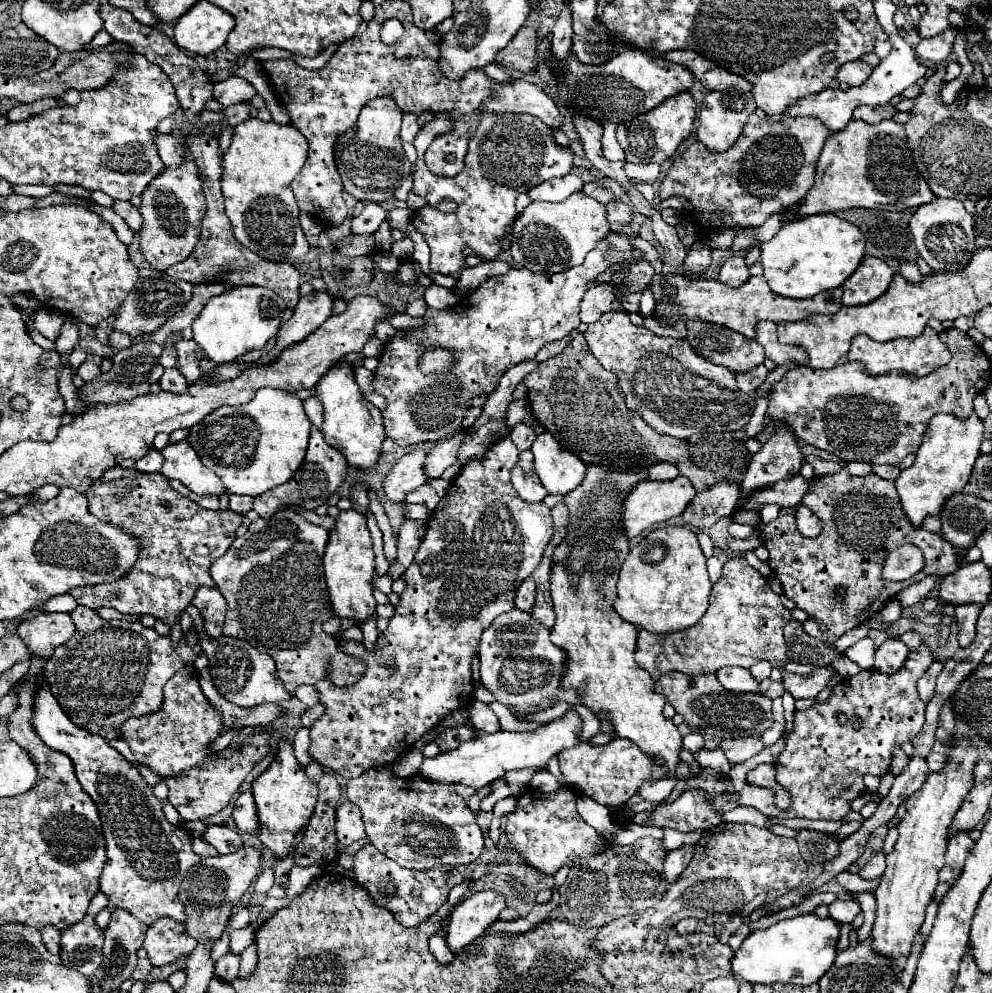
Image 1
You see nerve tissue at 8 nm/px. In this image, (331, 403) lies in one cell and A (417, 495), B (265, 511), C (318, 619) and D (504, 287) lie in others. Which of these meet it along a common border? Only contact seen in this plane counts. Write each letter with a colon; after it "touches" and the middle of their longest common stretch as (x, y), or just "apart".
A: apart
B: touches (334, 447)
C: apart
D: touches (382, 422)

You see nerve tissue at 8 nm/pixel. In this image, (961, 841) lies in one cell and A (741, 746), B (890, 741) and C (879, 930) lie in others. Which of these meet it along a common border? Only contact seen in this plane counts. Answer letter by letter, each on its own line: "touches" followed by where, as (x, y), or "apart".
A: apart
B: apart
C: touches (944, 861)

